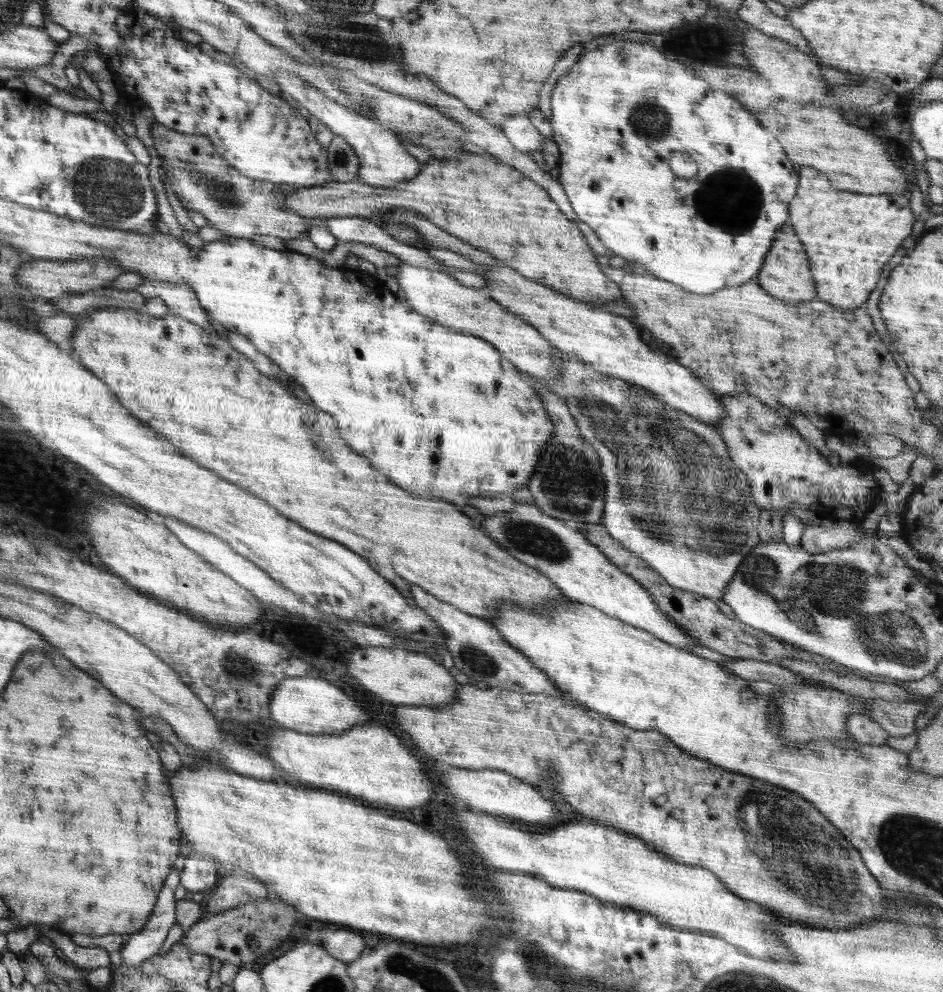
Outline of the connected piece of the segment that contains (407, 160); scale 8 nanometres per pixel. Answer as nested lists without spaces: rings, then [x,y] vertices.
[[[276,68],[272,78],[276,80],[282,91],[288,92],[292,98],[300,102],[300,105],[308,109],[310,115],[316,116],[322,125],[328,126],[332,133],[342,136],[348,144],[351,144],[352,148],[355,148],[355,153],[361,159],[358,180],[362,183],[390,188],[404,183],[420,173],[424,164],[405,150],[396,133],[383,127],[380,123],[360,115],[359,112],[352,111],[347,106],[334,102],[331,98],[326,98],[314,86],[307,84],[298,74]]]

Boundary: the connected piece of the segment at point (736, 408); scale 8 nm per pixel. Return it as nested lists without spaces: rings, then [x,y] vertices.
[[[742,392],[742,394],[734,395],[717,395],[717,398],[721,400],[725,415],[715,425],[708,425],[712,426],[718,434],[721,434],[724,444],[727,446],[728,456],[748,479],[751,497],[759,509],[762,511],[778,510],[784,513],[791,504],[797,502],[814,512],[820,508],[824,510],[824,508],[834,506],[834,508],[838,508],[834,514],[840,518],[840,521],[852,520],[852,518],[866,515],[870,499],[876,496],[879,486],[872,472],[862,474],[851,465],[832,466],[824,452],[802,438],[794,427],[788,425],[778,413],[762,404],[756,396]]]

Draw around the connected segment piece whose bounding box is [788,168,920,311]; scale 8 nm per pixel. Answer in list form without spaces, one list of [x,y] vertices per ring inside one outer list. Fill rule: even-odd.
[[[814,168],[800,170],[800,184],[796,198],[790,202],[788,222],[796,230],[800,242],[806,238],[806,254],[812,266],[812,276],[816,282],[816,299],[828,302],[842,310],[853,311],[865,306],[868,296],[874,290],[882,268],[901,248],[904,239],[912,233],[912,225],[920,217],[914,216],[908,204],[908,196],[900,194],[854,194],[840,192],[830,186],[828,178]]]

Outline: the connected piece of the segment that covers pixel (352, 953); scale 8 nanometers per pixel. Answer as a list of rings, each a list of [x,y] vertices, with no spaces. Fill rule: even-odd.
[[[336,930],[318,941],[334,958],[350,963],[358,960],[370,944],[348,930]]]

